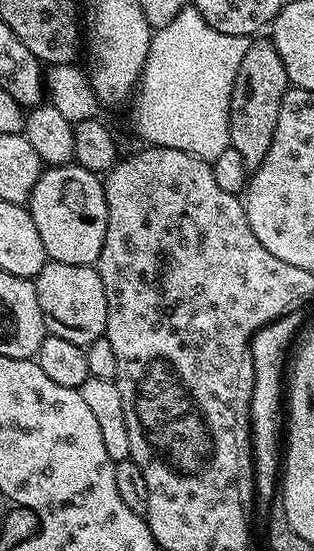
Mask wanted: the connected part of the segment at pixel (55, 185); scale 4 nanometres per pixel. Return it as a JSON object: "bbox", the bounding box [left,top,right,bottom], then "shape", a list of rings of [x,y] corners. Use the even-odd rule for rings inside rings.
{"bbox":[27,163,107,266],"shape":[[[76,163],[46,168],[31,191],[27,208],[31,219],[35,219],[35,228],[39,230],[39,239],[43,239],[48,260],[96,266],[99,255],[103,251],[103,239],[107,235],[107,199],[105,186],[98,174],[87,171]]]}

